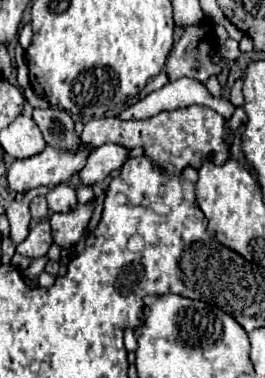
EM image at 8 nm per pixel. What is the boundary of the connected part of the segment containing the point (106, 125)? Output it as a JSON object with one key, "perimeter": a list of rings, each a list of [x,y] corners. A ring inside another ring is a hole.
{"perimeter":[[[186,106],[180,110],[172,112],[160,112],[154,118],[148,120],[118,120],[114,116],[106,116],[102,120],[92,120],[84,124],[82,130],[82,144],[96,148],[102,144],[120,144],[124,148],[136,148],[142,146],[144,154],[154,160],[160,168],[166,168],[168,174],[180,172],[184,166],[194,166],[200,168],[202,162],[212,160],[216,164],[222,164],[228,160],[228,148],[224,144],[224,134],[226,134],[226,120],[216,114],[214,110],[206,106]]]}

